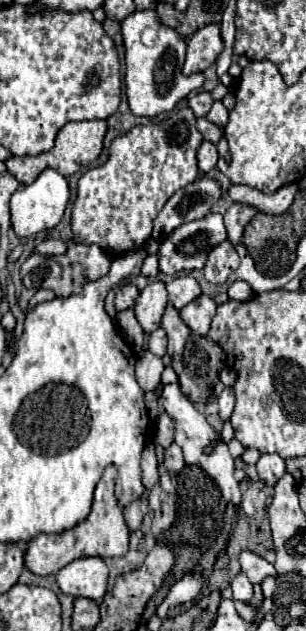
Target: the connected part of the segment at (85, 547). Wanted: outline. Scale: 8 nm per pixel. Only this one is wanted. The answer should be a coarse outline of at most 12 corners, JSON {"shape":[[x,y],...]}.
{"shape":[[107,466],[91,514],[27,544],[25,566],[57,574],[83,556],[125,556],[129,528]]}

